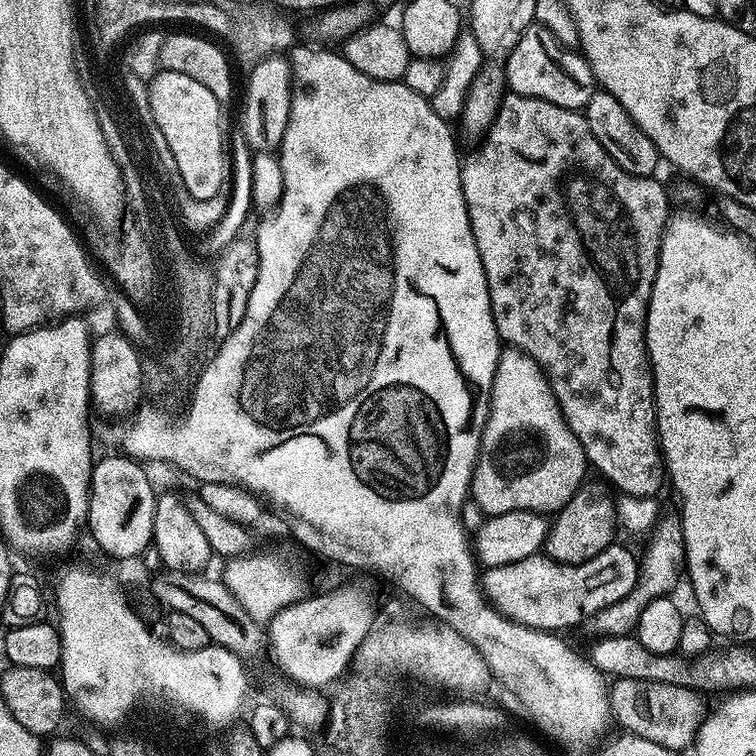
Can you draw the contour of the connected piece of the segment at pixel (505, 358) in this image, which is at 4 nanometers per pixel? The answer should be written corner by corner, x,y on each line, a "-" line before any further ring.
515,346
505,347
498,358
488,417
480,435
480,453
476,455
476,467
472,470
471,499
476,500
488,516
514,510
555,514
574,498
580,485
585,483
584,471
589,471
589,468
582,446
564,420
560,403
548,385
548,377
541,370
540,363

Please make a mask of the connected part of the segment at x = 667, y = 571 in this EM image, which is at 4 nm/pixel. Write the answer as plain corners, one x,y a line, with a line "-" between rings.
656,530
651,533
650,539
652,541
649,542
644,556
642,552
642,559
639,561
636,574
636,584
630,590
630,594
626,594
626,598
596,613
594,623
596,623
597,637
626,636
635,633
638,618
642,618
642,610
646,610
646,606
650,606
650,602
654,602
659,596
668,596
671,588
682,580
682,573
686,568
683,534
678,530
672,530
672,532

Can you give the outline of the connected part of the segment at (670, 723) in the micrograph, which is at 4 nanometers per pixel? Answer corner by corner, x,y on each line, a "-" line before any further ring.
634,678
617,679
610,688
610,716
624,727
625,733
658,742
658,746
666,746
680,754
683,748
693,747
706,719
704,700
705,697
695,688

